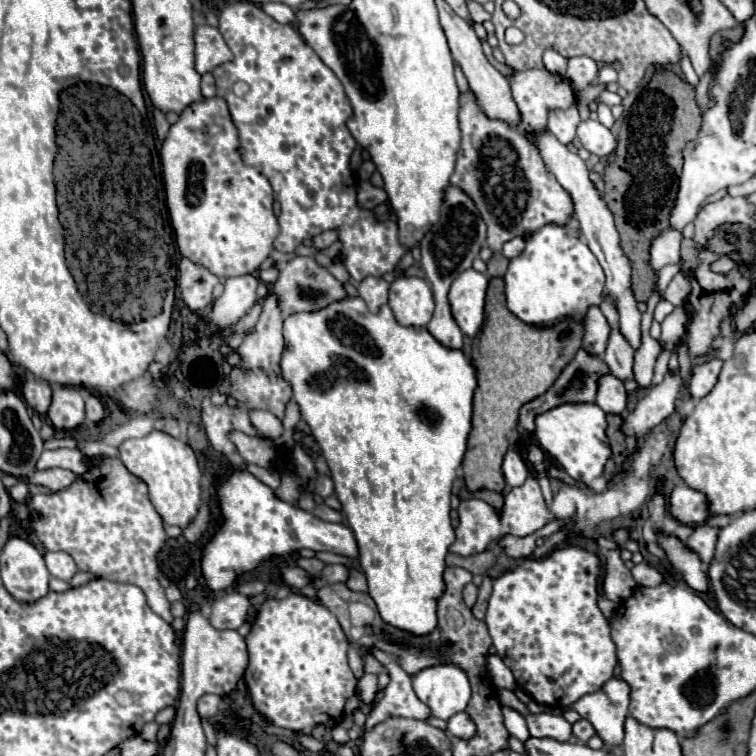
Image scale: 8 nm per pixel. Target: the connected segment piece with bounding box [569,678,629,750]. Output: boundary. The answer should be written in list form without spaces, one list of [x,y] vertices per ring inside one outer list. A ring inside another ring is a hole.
[[[611,678],[599,692],[583,696],[569,708],[589,720],[603,744],[613,750],[623,742],[623,724],[629,714],[629,686],[621,678]]]

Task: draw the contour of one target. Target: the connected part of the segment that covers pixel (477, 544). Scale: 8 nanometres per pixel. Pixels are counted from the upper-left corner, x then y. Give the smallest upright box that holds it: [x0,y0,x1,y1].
[449,476,555,556]

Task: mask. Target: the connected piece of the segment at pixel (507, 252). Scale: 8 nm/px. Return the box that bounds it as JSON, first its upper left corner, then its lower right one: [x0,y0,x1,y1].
[503,238,523,260]

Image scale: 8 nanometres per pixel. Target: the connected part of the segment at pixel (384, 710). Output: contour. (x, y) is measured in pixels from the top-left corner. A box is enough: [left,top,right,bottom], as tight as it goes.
[365,650,431,730]

